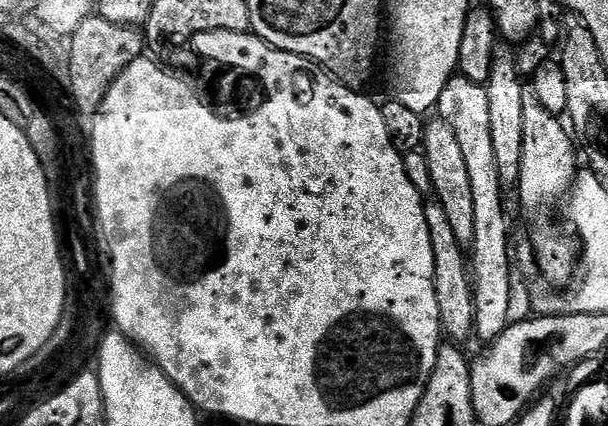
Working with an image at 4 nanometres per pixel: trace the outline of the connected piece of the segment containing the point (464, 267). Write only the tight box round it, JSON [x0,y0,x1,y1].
[425,198,477,342]

